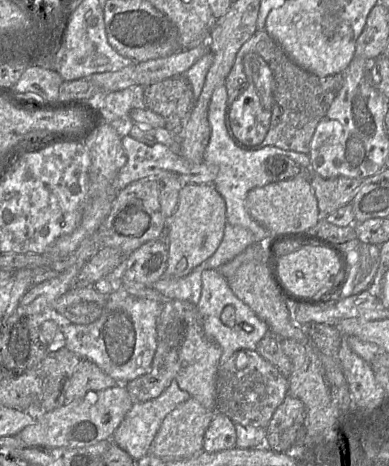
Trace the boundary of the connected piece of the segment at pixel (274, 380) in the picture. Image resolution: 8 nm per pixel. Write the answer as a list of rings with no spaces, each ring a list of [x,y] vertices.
[[[242,349],[235,352],[224,363],[219,363],[216,389],[216,411],[226,415],[234,423],[243,426],[266,427],[274,412],[288,394],[288,380],[273,364],[259,355],[256,350]]]

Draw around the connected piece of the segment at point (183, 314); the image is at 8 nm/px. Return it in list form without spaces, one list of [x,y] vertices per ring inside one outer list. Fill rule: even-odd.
[[[178,299],[165,300],[163,302],[157,319],[158,344],[150,370],[145,375],[126,384],[118,384],[124,385],[133,404],[158,397],[170,385],[171,381],[175,379],[179,371],[179,349],[185,336],[186,327],[189,323],[197,322],[201,323],[201,315],[196,304]]]

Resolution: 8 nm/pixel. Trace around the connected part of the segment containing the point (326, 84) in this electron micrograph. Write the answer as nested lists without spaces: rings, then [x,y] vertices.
[[[257,29],[237,52],[224,80],[229,133],[235,144],[245,150],[276,146],[308,155],[316,127],[342,82],[341,74],[318,76],[303,69],[265,30]]]

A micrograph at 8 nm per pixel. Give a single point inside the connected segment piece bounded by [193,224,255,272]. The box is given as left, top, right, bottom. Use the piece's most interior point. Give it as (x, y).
(236, 239)

